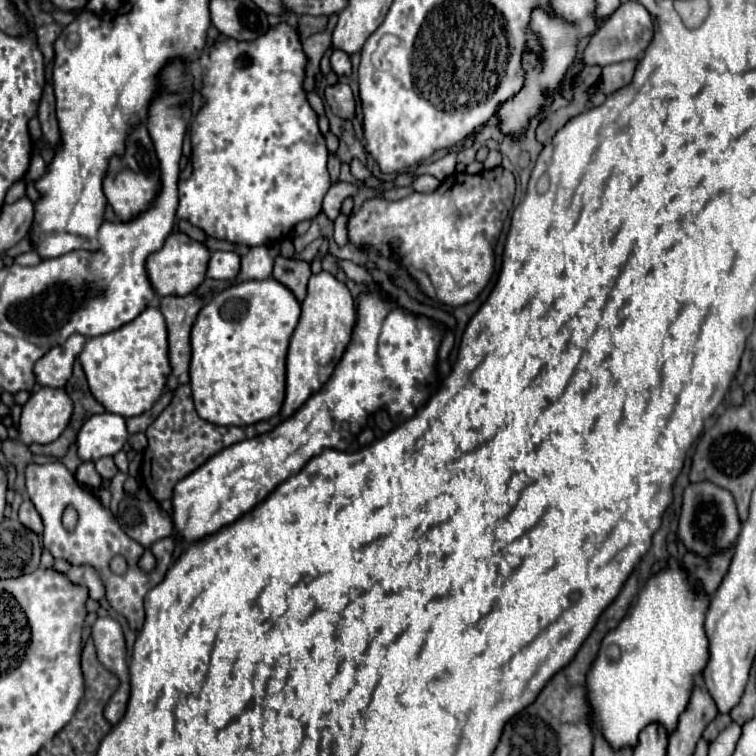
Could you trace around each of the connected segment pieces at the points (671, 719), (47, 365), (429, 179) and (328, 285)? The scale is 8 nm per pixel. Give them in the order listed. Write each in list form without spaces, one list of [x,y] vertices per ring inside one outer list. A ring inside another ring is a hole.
[[[664,570],[664,574],[656,574],[656,578],[646,582],[628,618],[602,640],[598,658],[588,672],[588,698],[592,698],[592,710],[596,710],[596,728],[604,732],[604,738],[614,748],[636,746],[636,738],[648,722],[660,722],[666,730],[676,726],[676,714],[684,710],[694,678],[704,670],[704,662],[708,662],[708,638],[704,634],[706,608],[708,602],[692,598],[688,578],[680,570]]]
[[[72,334],[66,342],[68,346],[56,346],[50,352],[46,352],[38,362],[36,362],[36,380],[42,386],[52,386],[52,388],[62,388],[70,376],[72,376],[72,366],[78,354],[82,352],[86,344],[86,336],[82,334]]]
[[[425,174],[418,176],[414,180],[412,187],[417,192],[429,193],[436,190],[439,185],[440,181],[438,181],[435,177]]]
[[[326,270],[312,274],[308,282],[308,294],[302,302],[302,316],[290,338],[286,360],[286,400],[280,418],[292,416],[314,392],[318,392],[326,384],[350,342],[354,322],[356,308],[348,286]]]

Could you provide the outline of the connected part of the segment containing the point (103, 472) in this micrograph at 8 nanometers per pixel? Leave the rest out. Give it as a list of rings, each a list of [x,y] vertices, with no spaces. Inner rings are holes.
[[[112,456],[100,458],[100,460],[96,462],[96,470],[98,470],[98,474],[100,474],[104,480],[110,480],[110,478],[118,472],[118,468],[116,468],[116,464],[114,464],[114,458],[112,458]]]

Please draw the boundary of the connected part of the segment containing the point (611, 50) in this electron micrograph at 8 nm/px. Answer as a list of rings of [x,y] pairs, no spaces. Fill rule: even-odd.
[[[624,2],[608,20],[600,24],[596,34],[590,38],[588,46],[582,52],[582,62],[586,66],[594,66],[594,64],[608,66],[622,60],[638,58],[640,52],[644,52],[646,46],[652,42],[652,38],[654,38],[654,26],[648,10],[638,2]]]

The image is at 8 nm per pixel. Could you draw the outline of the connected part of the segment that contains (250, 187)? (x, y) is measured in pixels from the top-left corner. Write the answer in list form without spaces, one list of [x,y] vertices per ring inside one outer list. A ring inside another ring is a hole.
[[[286,22],[278,24],[276,28],[272,28],[268,34],[264,34],[264,38],[256,38],[256,42],[238,42],[238,40],[228,40],[228,42],[218,42],[210,48],[210,64],[204,72],[204,108],[200,110],[200,114],[196,116],[194,124],[192,124],[192,148],[194,148],[194,172],[188,180],[180,180],[178,182],[178,192],[180,192],[180,202],[178,202],[178,216],[192,222],[194,226],[202,228],[206,234],[218,238],[218,240],[228,240],[232,244],[248,244],[252,246],[262,246],[262,244],[270,244],[270,242],[278,242],[284,240],[290,230],[294,230],[294,226],[302,220],[312,220],[318,216],[320,208],[322,208],[322,198],[330,188],[330,176],[326,170],[326,160],[328,160],[328,148],[324,144],[324,136],[318,130],[318,116],[316,112],[310,108],[310,104],[306,102],[306,92],[302,88],[302,80],[304,80],[304,68],[306,68],[306,56],[302,52],[302,44],[300,44],[300,36],[298,32],[288,26]]]

